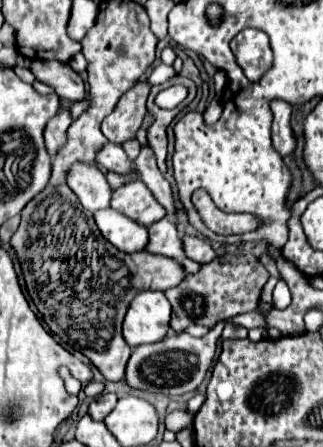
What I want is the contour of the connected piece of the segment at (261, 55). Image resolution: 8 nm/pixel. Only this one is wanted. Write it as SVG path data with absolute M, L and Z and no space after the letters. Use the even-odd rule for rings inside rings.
M244 29L230 43L238 65L250 81L258 81L272 65L272 49L268 35L260 29ZM258 77L258 79L252 79Z

